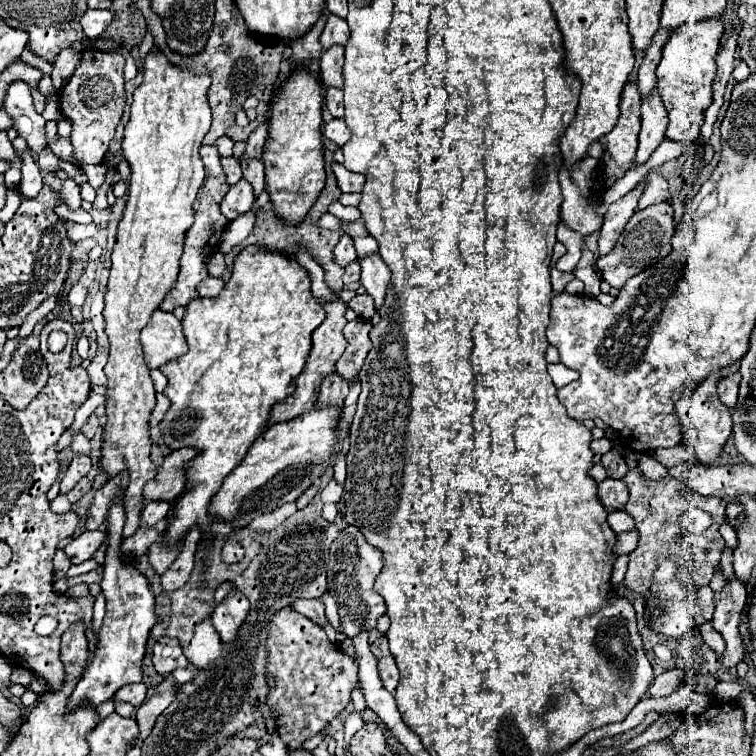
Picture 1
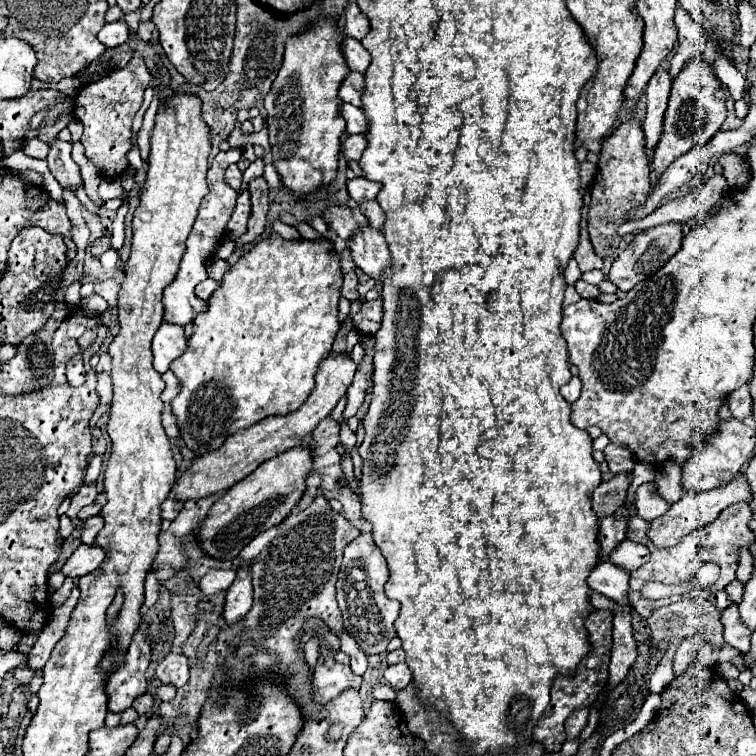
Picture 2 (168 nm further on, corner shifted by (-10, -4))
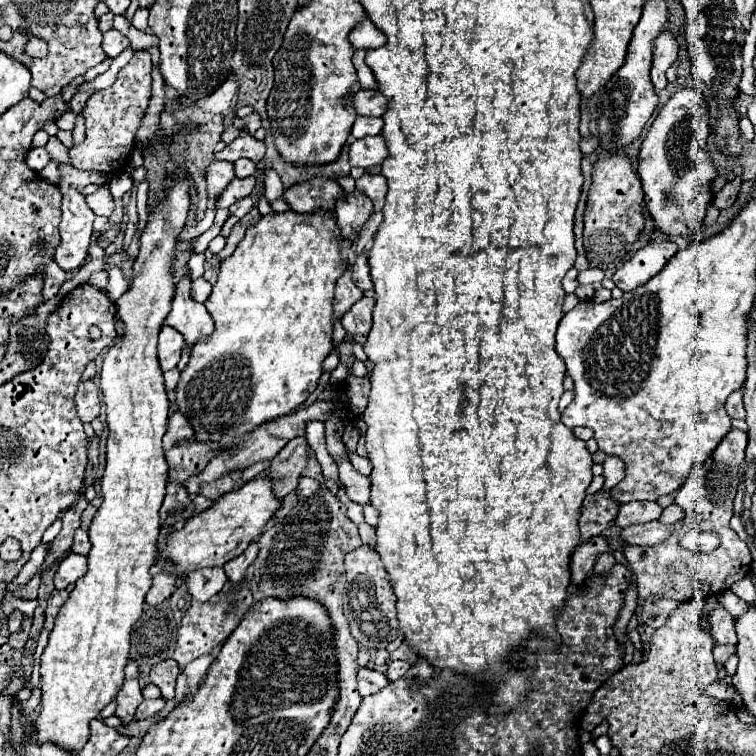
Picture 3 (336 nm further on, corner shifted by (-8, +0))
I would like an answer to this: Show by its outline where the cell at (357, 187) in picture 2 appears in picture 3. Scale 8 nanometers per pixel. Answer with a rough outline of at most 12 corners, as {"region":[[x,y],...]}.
{"region":[[364,174],[356,180],[374,204],[374,212],[382,210],[386,200],[386,178]]}

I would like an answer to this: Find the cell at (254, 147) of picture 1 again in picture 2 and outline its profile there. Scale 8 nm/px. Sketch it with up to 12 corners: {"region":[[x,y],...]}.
{"region":[[256,158],[244,170],[242,190],[254,176],[264,172],[264,160]]}

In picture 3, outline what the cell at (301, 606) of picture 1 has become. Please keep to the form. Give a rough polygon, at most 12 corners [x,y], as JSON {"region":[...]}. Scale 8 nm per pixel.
{"region":[[358,672],[362,696],[374,694],[388,684],[382,672]]}

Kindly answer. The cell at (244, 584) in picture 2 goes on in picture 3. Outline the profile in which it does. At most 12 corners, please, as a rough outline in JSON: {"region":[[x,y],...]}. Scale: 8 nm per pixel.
{"region":[[256,542],[224,564],[228,580],[240,582],[258,554]]}

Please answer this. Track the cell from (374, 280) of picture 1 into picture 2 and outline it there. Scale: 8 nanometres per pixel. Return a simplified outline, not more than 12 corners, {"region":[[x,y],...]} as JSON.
{"region":[[368,226],[348,242],[354,264],[384,284],[390,250]]}

